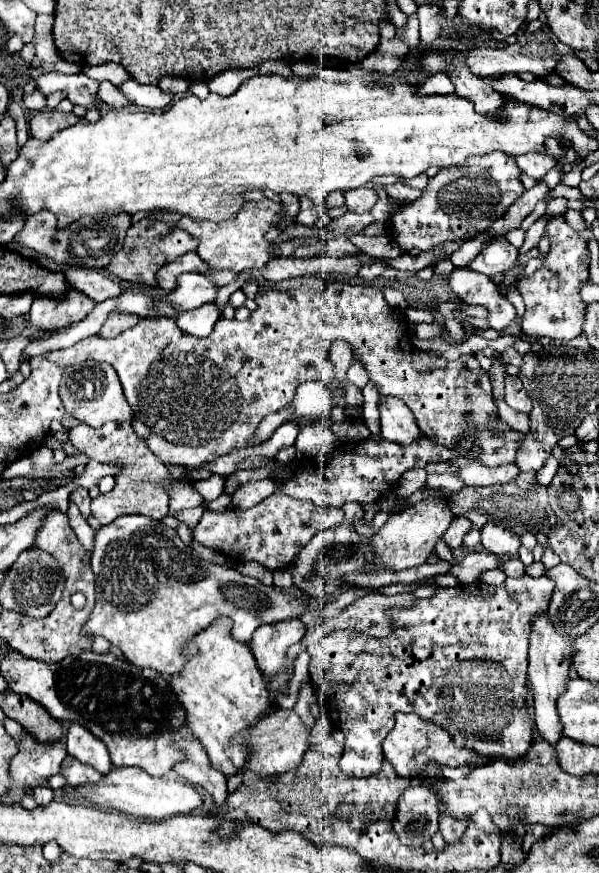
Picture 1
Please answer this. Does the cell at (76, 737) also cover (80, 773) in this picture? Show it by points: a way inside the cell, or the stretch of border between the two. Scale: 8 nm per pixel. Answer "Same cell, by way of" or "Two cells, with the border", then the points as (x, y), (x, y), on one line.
Two cells, with the border (70, 758), (75, 758), (85, 765), (90, 765), (104, 776)

